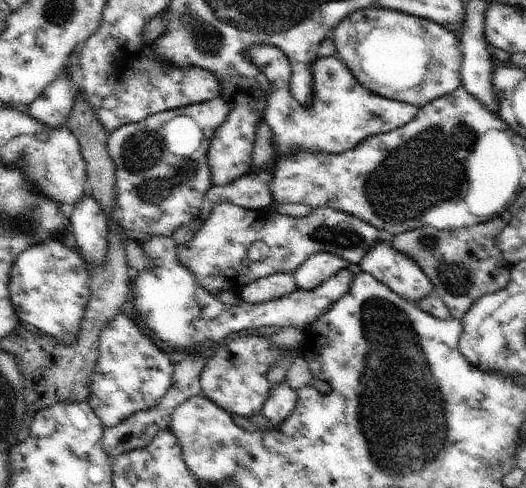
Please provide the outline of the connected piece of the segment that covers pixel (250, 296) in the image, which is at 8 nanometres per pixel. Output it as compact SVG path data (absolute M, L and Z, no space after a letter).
M280 272L255 279L252 283L241 287L239 297L251 304L259 304L288 295L295 289L297 285L294 275Z

